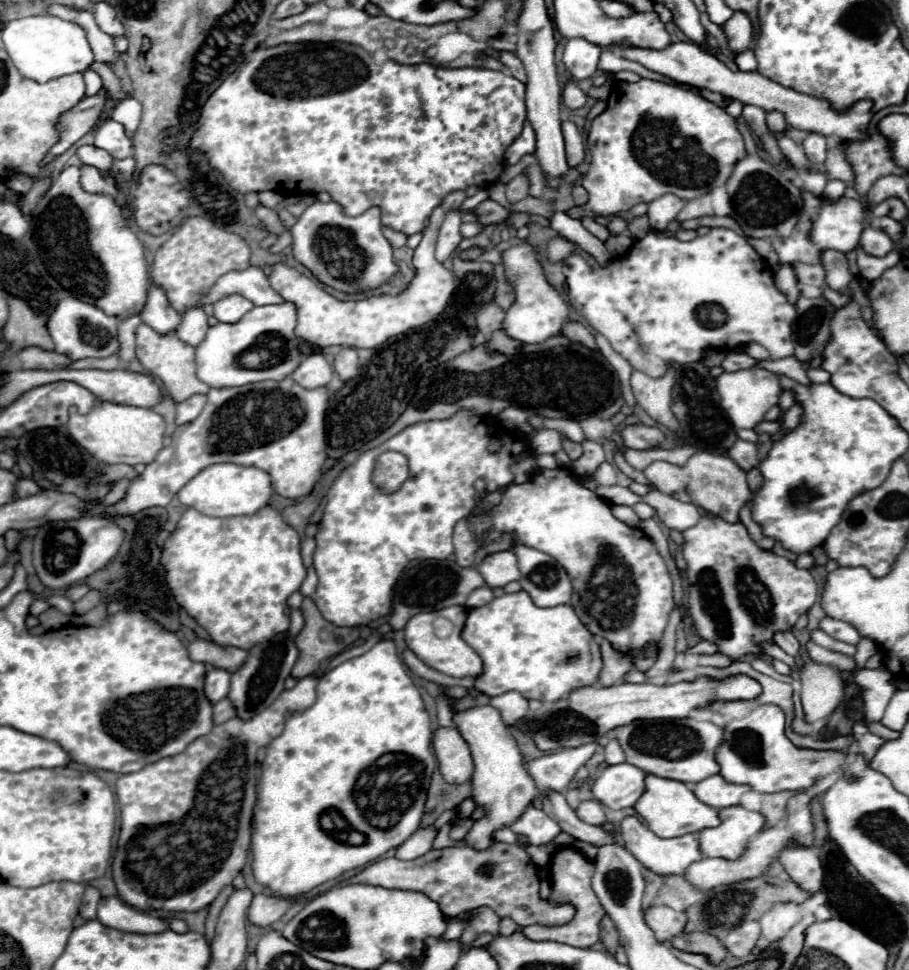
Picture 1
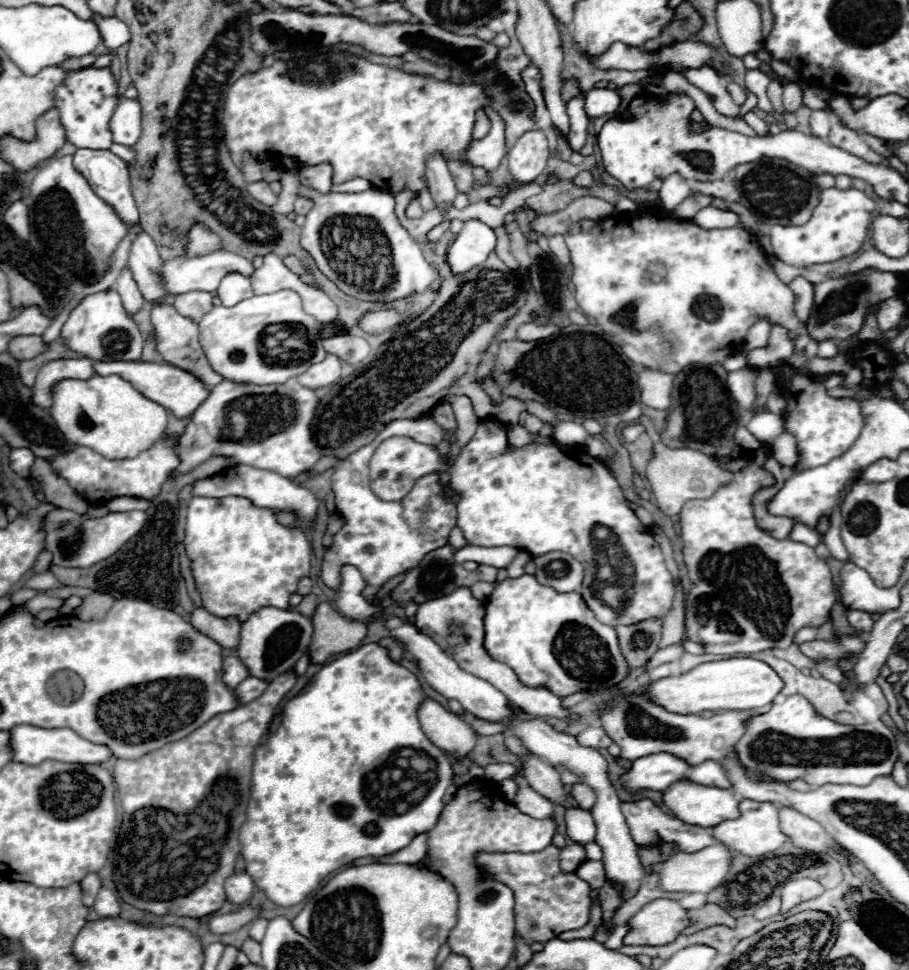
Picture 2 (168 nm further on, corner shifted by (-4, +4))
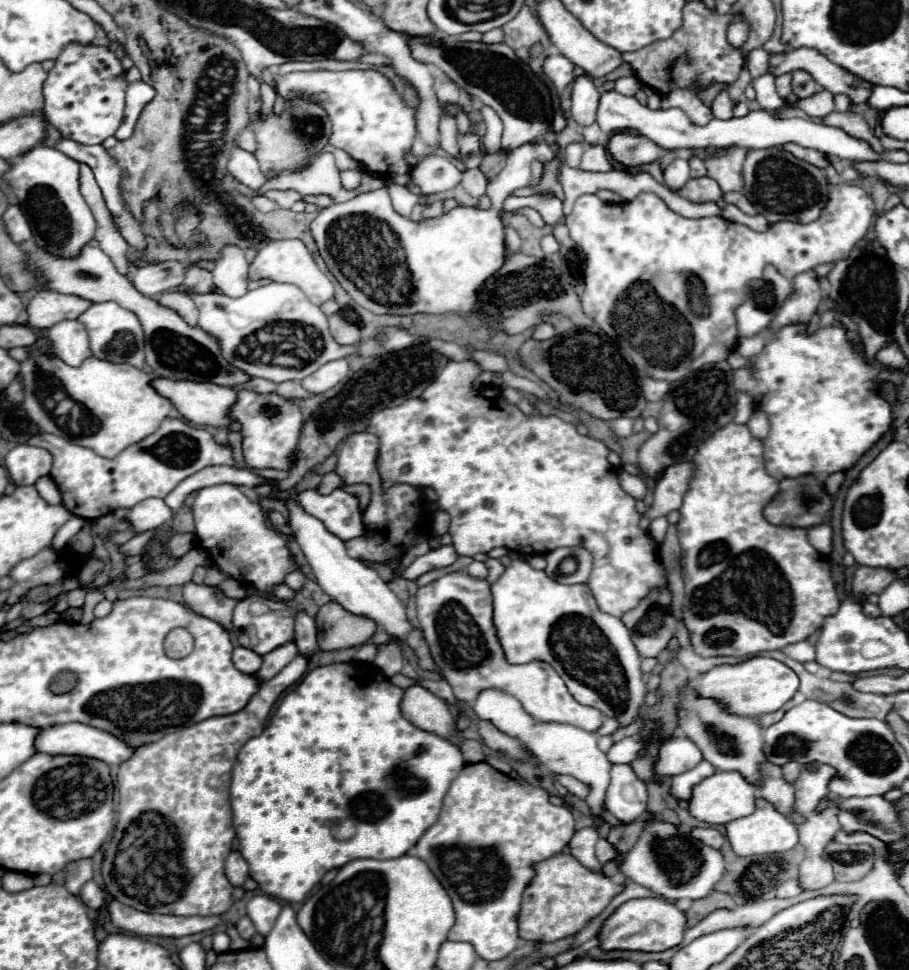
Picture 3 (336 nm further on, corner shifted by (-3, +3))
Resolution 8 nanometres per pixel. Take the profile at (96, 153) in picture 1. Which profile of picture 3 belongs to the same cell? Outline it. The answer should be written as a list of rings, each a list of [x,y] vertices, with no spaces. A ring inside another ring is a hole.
[[[69,43],[55,59],[55,65],[43,85],[43,115],[61,131],[63,137],[71,137],[85,145],[103,143],[107,137],[115,135],[123,121],[125,89],[125,69],[111,49],[91,43]]]

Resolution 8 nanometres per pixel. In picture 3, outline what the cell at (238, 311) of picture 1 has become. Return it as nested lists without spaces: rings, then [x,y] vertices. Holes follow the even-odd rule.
[[[223,245],[221,257],[215,261],[213,269],[215,287],[229,297],[241,297],[247,293],[247,265],[249,263],[241,247]]]

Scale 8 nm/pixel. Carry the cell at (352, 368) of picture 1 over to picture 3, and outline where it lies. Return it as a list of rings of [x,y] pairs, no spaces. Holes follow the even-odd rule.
[[[341,313],[329,317],[329,327],[331,327],[331,335],[341,345],[351,345],[351,341],[361,339],[361,329],[355,323],[349,323]]]

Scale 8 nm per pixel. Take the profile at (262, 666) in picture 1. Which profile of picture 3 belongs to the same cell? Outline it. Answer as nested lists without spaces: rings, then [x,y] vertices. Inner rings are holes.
[[[247,595],[243,599],[237,601],[235,605],[235,611],[233,611],[233,633],[237,635],[239,643],[243,647],[249,647],[249,649],[255,649],[259,655],[265,655],[269,651],[273,651],[275,647],[279,647],[281,643],[289,643],[293,641],[295,637],[295,609],[287,607],[283,601],[277,601],[273,597],[267,597],[267,595]],[[255,603],[261,603],[265,607],[271,607],[269,613],[263,613],[263,615],[253,615],[249,611],[249,607],[253,607]]]

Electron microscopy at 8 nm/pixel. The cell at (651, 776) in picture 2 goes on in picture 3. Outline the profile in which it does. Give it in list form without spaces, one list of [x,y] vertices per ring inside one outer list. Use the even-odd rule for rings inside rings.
[[[675,735],[661,745],[655,773],[657,775],[679,775],[687,769],[693,769],[701,761],[703,761],[703,755],[699,747],[691,739],[683,735],[679,737]]]

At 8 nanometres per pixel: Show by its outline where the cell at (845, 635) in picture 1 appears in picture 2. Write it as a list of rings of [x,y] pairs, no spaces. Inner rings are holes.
[[[850,610],[850,612],[848,612],[848,622],[850,622],[850,626],[852,626],[856,632],[860,632],[860,634],[870,632],[870,630],[872,630],[872,624],[874,624],[872,616],[866,614],[866,612],[860,612],[860,610]]]

